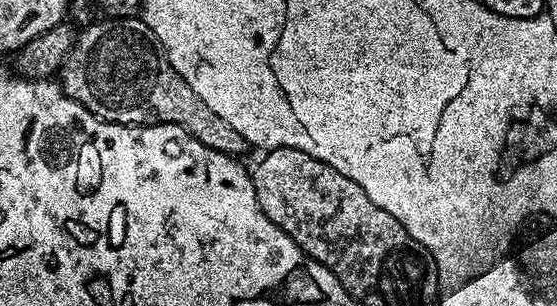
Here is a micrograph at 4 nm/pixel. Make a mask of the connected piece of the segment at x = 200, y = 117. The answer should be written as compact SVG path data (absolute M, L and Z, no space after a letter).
M118 16L101 18L98 21L98 24L90 23L76 33L73 48L66 54L59 69L61 89L71 99L82 104L92 116L109 120L112 124L174 124L187 130L187 134L199 138L203 146L211 146L211 150L219 150L234 158L240 157L241 151L246 151L244 138L228 122L223 122L223 118L219 118L219 114L215 114L215 110L211 110L207 102L203 102L199 94L195 94L191 86L187 86L175 66L171 66L144 19L137 16Z

